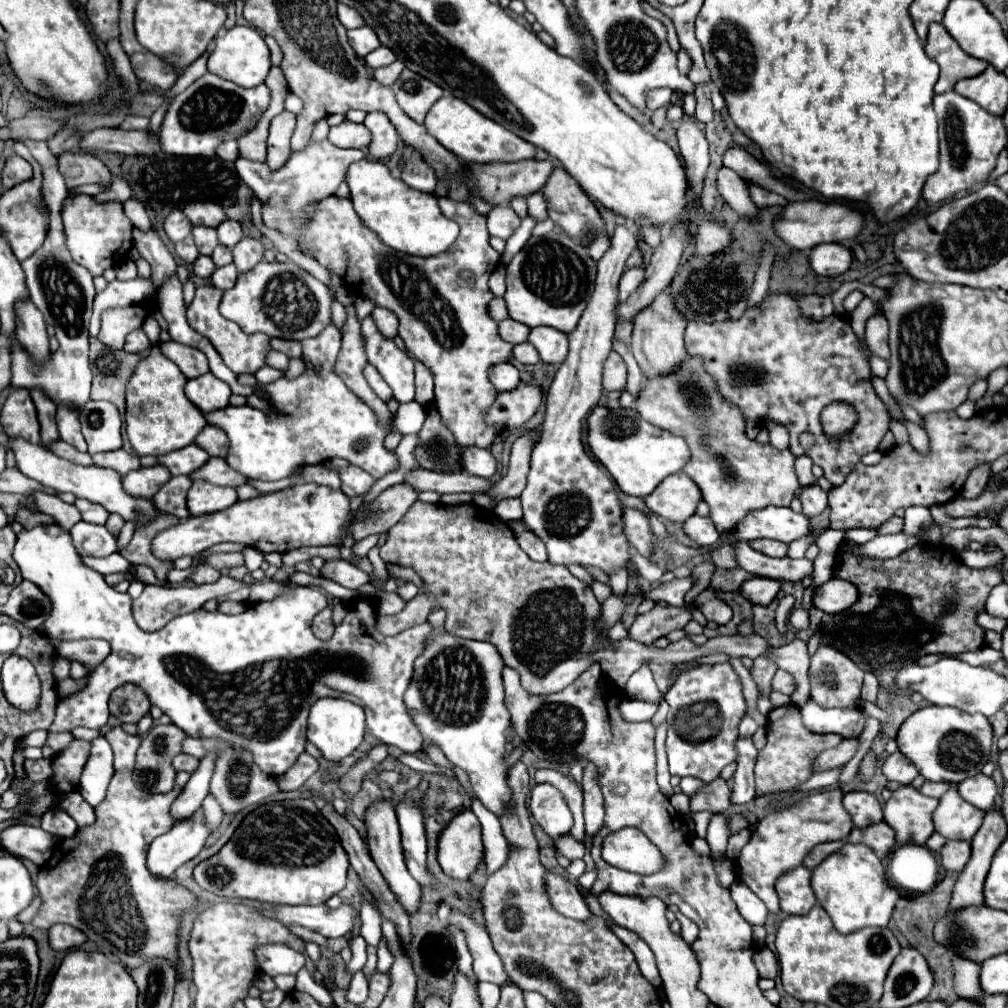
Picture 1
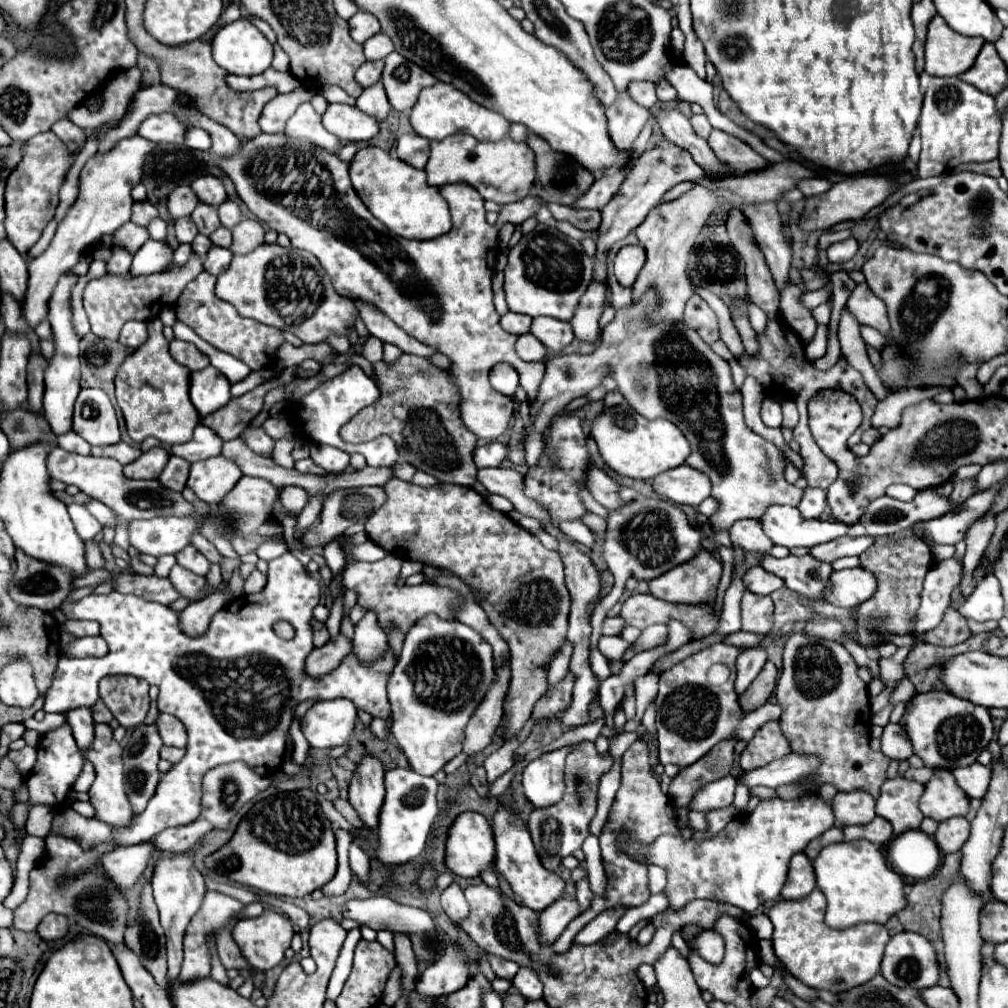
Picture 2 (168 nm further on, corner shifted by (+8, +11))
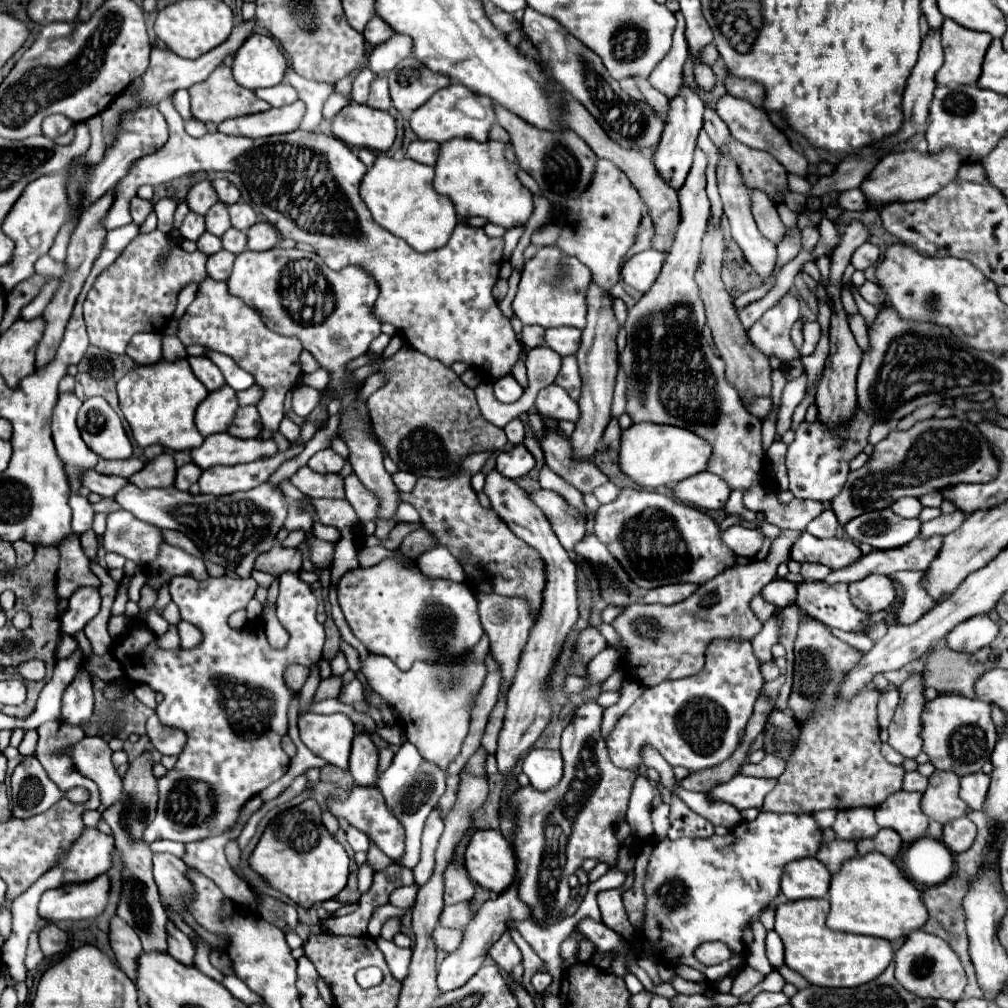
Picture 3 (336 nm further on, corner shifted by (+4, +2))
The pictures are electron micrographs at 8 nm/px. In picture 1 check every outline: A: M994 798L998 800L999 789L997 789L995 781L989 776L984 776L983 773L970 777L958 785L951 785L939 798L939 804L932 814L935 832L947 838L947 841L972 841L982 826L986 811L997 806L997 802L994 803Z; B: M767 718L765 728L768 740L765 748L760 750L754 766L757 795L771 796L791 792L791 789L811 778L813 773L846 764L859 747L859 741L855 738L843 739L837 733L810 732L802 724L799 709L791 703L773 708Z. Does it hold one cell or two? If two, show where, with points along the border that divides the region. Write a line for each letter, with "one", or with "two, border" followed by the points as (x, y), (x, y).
A: two, border (957, 785), (957, 791), (963, 799), (985, 811)
B: two, border (843, 739), (832, 747), (824, 749), (810, 763), (810, 769), (813, 772)

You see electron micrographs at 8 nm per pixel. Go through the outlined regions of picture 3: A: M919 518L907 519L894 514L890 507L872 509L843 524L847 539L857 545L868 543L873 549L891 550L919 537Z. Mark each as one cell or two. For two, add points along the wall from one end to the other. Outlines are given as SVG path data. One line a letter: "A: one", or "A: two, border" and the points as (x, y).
A: one

